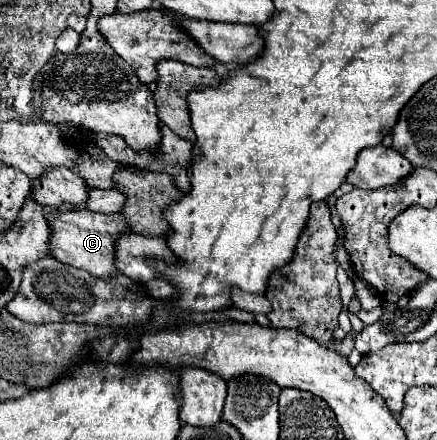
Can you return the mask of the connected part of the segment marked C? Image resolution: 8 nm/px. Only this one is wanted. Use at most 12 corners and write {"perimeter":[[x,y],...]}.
{"perimeter":[[45,210],[49,254],[97,278],[115,274],[127,220]]}

